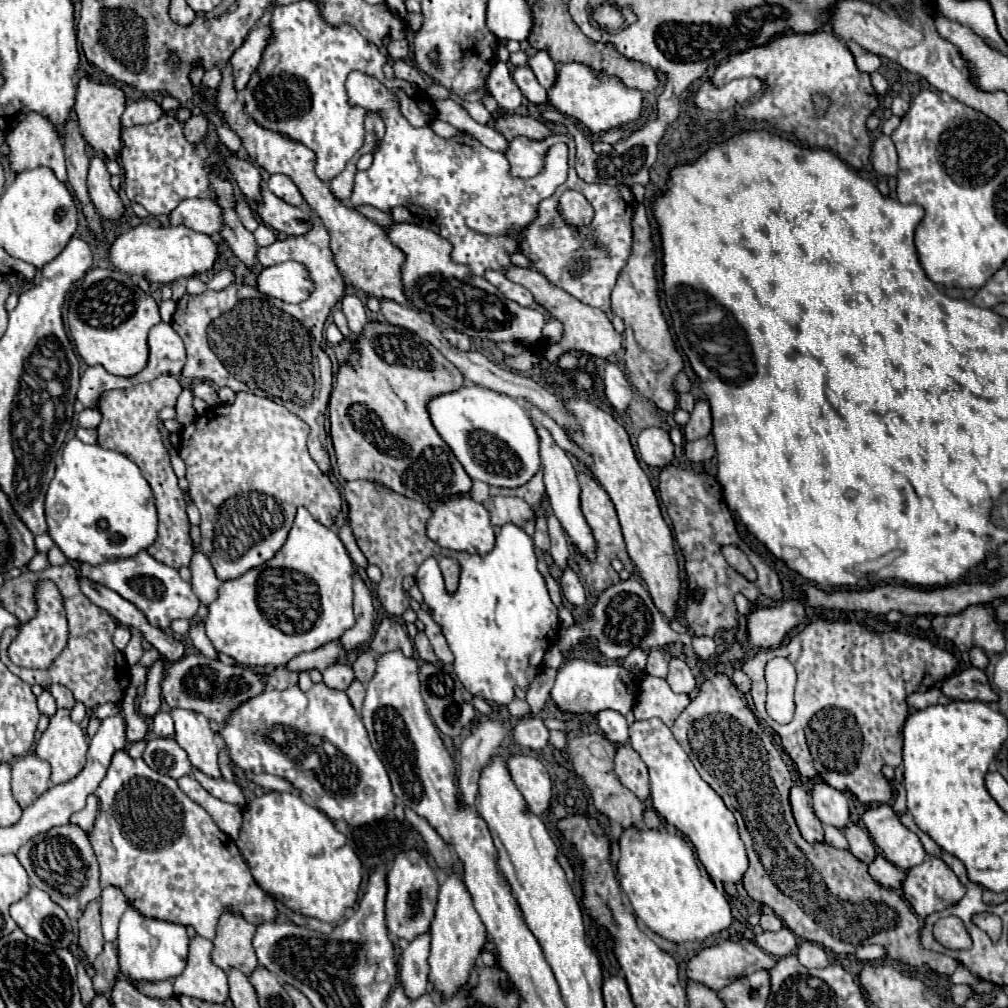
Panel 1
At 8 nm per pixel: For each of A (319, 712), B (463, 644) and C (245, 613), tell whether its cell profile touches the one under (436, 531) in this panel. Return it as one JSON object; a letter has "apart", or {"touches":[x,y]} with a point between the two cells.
{"A":"apart","B":{"touches":[475,553]},"C":"apart"}

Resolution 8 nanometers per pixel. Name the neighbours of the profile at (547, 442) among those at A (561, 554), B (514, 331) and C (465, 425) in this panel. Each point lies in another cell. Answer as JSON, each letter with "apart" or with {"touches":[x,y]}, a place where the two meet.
{"A":{"touches":[562,527]},"B":"apart","C":{"touches":[538,445]}}

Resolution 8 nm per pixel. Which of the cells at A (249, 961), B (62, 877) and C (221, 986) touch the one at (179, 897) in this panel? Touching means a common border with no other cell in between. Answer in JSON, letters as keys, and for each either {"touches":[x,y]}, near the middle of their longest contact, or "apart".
{"A":{"touches":[236,915]},"B":{"touches":[96,859]},"C":{"touches":[204,937]}}

